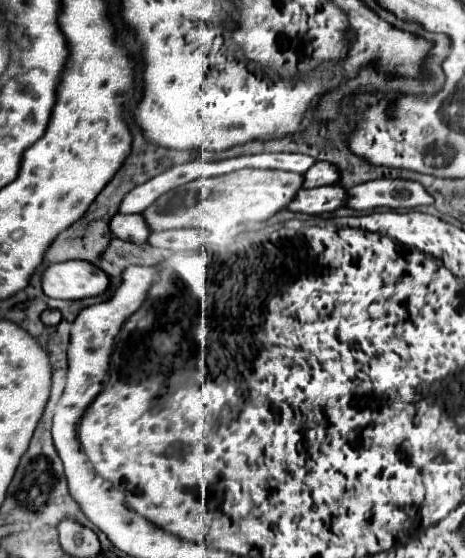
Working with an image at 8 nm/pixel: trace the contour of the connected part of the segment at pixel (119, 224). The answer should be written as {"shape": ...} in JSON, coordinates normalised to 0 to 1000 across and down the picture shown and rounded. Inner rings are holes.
{"shape":[[[249,384],[237,398],[237,412],[249,427],[288,434],[288,437],[310,437],[327,412],[310,405],[310,387],[305,384]]]}

